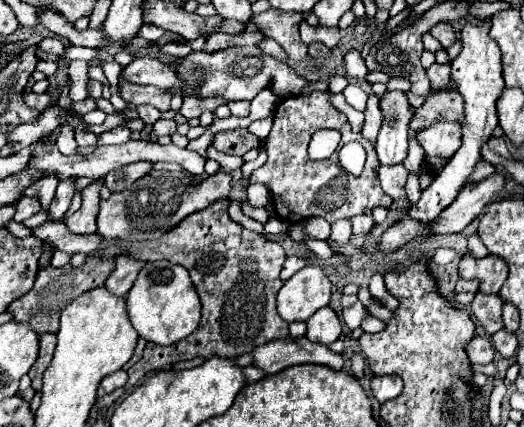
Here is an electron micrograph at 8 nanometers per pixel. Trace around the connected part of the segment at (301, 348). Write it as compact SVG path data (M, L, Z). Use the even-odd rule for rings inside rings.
M286 337L282 341L270 341L252 349L254 367L266 373L278 373L290 365L302 363L320 363L336 371L344 367L344 359L338 353L332 353L326 345L312 343L306 337Z

